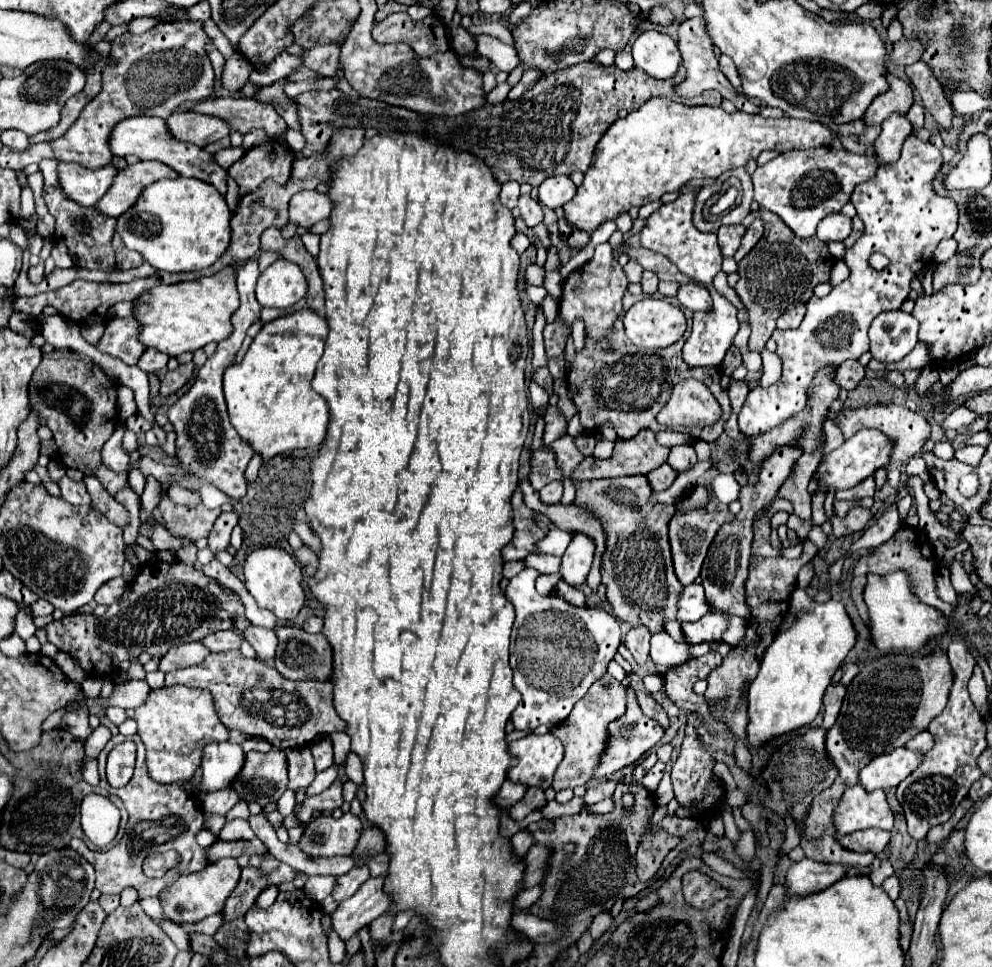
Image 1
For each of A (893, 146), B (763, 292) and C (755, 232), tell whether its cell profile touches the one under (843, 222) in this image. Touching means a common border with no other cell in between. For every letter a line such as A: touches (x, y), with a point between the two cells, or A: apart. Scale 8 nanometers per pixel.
A: apart
B: touches (821, 240)
C: apart

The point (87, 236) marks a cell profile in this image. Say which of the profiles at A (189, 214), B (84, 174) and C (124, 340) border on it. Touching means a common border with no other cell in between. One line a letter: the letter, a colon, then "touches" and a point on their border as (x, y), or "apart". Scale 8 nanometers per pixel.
A: touches (114, 226)
B: touches (63, 194)
C: apart

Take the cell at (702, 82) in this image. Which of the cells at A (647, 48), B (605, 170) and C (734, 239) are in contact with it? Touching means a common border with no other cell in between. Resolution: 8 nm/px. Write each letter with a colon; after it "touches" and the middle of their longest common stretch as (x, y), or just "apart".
A: touches (679, 51)
B: touches (747, 112)
C: apart

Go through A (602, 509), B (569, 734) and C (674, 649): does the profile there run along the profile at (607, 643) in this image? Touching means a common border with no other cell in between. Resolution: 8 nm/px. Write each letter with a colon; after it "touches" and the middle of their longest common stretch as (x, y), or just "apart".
A: touches (614, 615)
B: touches (582, 697)
C: apart

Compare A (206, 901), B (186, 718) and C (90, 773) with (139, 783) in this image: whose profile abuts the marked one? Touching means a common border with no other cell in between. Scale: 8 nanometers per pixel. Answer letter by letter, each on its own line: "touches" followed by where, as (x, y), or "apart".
A: touches (182, 875)
B: touches (147, 768)
C: touches (98, 771)

